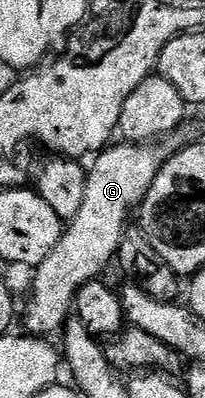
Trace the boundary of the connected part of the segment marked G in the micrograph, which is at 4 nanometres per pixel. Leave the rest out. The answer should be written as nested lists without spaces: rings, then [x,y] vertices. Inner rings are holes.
[[[173,133],[162,145],[118,143],[106,147],[88,167],[86,193],[78,213],[67,224],[64,236],[54,245],[50,257],[34,268],[32,296],[28,299],[28,312],[23,312],[22,323],[28,326],[32,337],[52,337],[67,324],[74,311],[76,294],[87,283],[99,280],[108,262],[117,258],[131,211],[143,202],[156,174],[168,162],[170,153],[181,150],[179,134]]]

